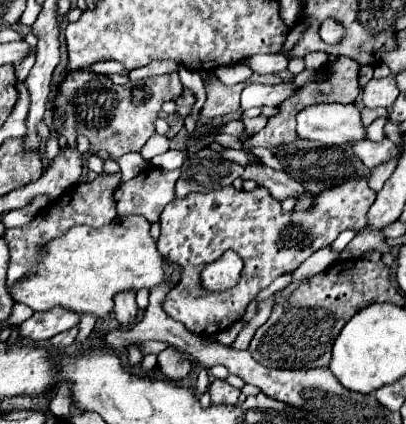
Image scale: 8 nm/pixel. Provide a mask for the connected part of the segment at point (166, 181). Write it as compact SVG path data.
M148 167L136 177L128 179L116 191L116 209L120 217L142 215L150 223L160 219L162 209L176 197L176 181L180 171L166 171L160 167Z

